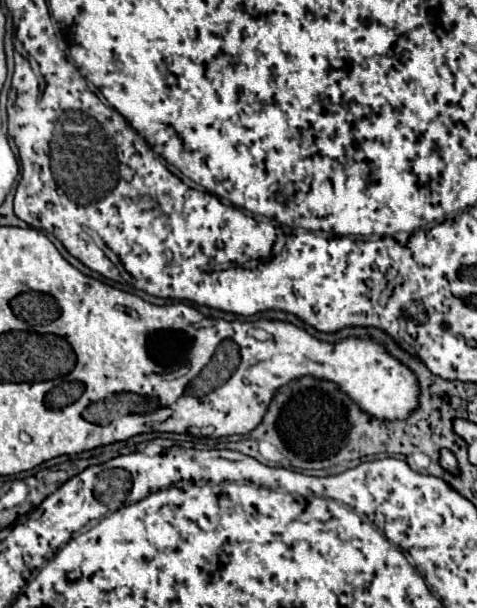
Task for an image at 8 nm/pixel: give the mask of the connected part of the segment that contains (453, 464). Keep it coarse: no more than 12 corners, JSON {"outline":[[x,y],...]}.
{"outline":[[441,451],[441,467],[457,475],[457,459],[451,451]]}

